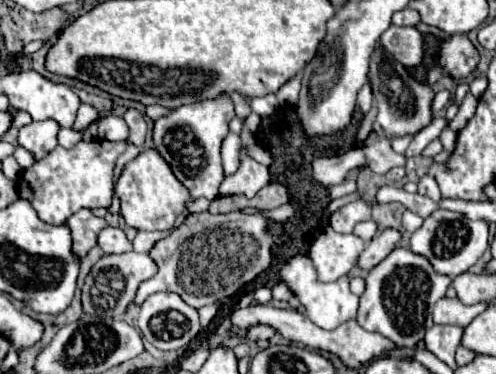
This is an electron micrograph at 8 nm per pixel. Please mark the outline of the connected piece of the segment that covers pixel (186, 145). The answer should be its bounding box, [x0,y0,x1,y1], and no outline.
[152,92,236,200]

